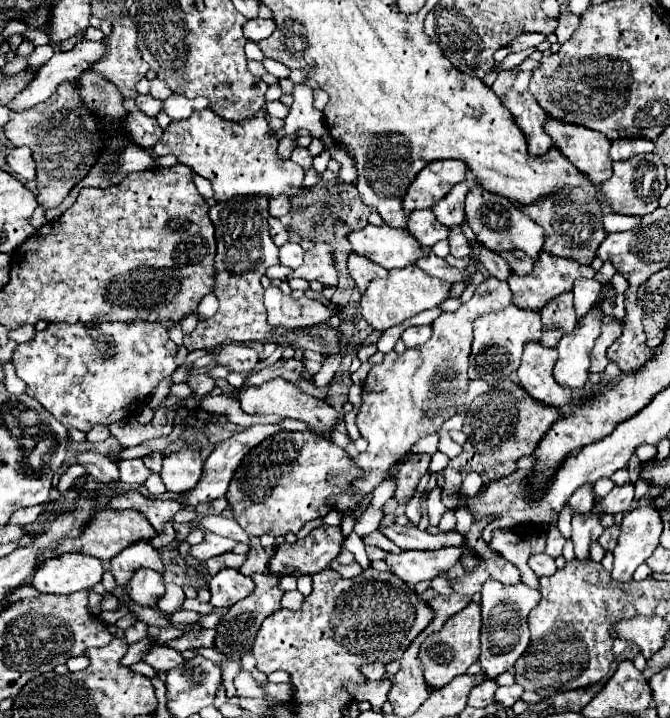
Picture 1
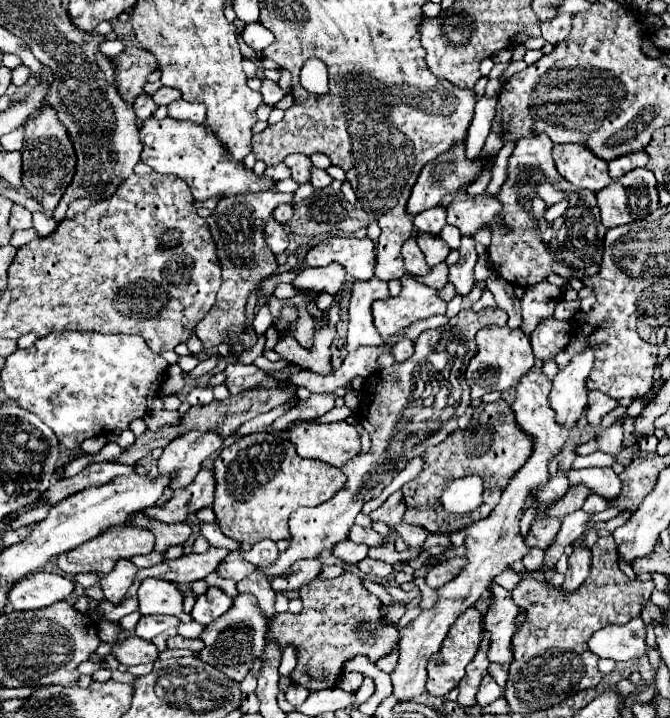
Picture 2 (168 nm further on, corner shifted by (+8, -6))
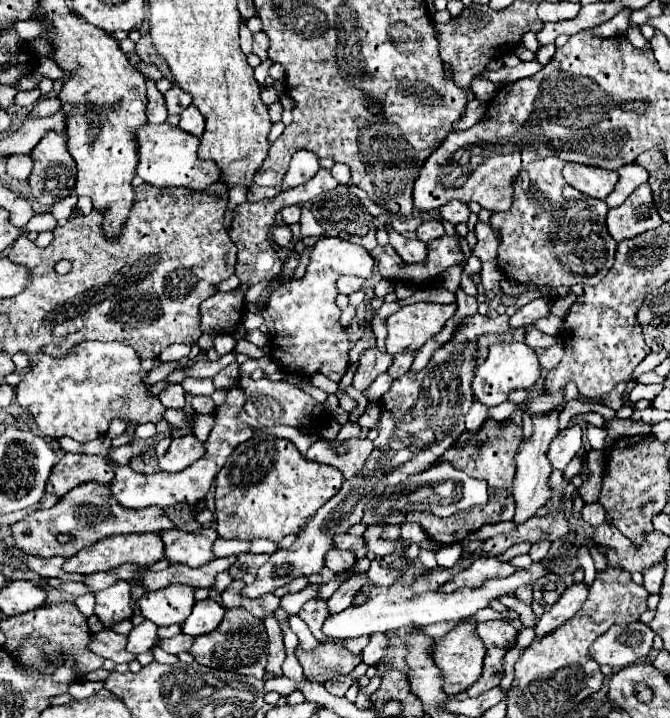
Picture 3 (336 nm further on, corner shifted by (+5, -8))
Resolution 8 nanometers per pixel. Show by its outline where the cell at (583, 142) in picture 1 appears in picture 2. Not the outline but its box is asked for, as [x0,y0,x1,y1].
[552,144,612,192]

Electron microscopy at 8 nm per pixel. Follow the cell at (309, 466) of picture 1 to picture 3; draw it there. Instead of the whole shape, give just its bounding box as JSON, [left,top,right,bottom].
[215,434,343,542]

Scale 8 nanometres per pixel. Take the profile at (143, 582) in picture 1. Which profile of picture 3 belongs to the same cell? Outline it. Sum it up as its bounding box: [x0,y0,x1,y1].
[137,584,195,626]

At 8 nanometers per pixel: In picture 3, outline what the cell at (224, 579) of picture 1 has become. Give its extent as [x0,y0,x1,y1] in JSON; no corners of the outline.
[183,598,225,636]

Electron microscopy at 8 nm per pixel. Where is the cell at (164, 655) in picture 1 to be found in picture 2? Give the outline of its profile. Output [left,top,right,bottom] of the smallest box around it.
[112,636,158,666]

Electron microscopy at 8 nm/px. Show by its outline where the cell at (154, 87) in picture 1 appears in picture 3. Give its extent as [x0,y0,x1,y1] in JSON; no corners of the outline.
[163,86,191,114]

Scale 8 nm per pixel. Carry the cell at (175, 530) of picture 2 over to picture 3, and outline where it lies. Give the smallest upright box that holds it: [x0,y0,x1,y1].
[161,528,217,566]

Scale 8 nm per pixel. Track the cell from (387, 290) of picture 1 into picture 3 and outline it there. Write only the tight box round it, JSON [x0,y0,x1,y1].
[385,302,455,354]

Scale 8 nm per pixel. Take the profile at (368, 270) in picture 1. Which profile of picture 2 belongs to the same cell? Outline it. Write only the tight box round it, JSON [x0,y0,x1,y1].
[348,278,388,352]

